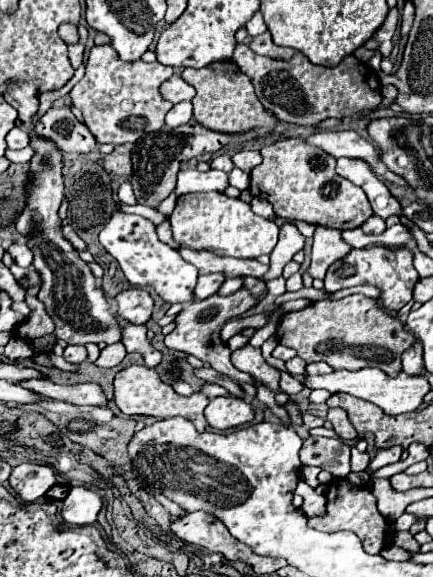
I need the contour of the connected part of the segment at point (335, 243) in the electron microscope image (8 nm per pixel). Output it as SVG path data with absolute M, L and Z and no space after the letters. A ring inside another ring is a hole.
M317 226L313 248L311 248L311 264L309 274L313 278L323 278L329 266L341 258L345 258L353 248L341 238L339 230Z

